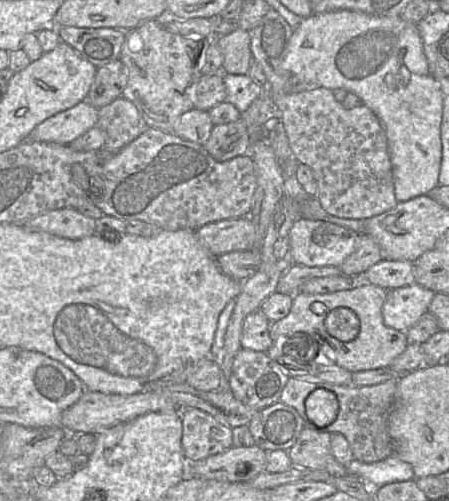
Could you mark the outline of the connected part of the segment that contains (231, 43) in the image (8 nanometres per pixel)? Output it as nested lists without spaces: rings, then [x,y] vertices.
[[[237,27],[233,32],[213,37],[212,40],[215,41],[224,55],[223,73],[248,75],[253,61],[250,49],[251,33],[249,31]]]

